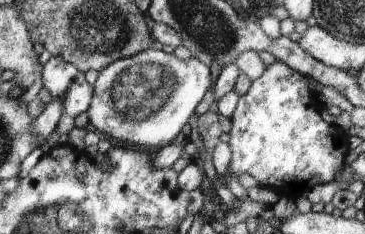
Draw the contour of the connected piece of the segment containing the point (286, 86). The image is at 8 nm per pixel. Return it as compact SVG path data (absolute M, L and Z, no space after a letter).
M276 60L266 67L259 78L252 81L251 88L239 97L236 109L231 119L228 144L231 149L229 172L238 176L250 174L257 180L259 186L273 189L279 196L306 196L317 184L334 181L335 172L341 168L343 160L348 155L348 134L335 132L313 106L317 106L315 93L307 88L309 80L301 73L293 72L292 67L284 61Z

